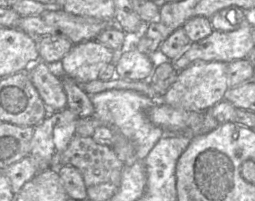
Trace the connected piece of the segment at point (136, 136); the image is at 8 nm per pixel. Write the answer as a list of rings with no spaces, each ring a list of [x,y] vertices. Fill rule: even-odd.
[[[111,89],[90,95],[94,107],[94,116],[102,123],[109,125],[125,136],[133,145],[135,160],[144,160],[155,144],[166,132],[154,125],[147,116],[147,110],[155,102],[150,97],[134,90]]]

